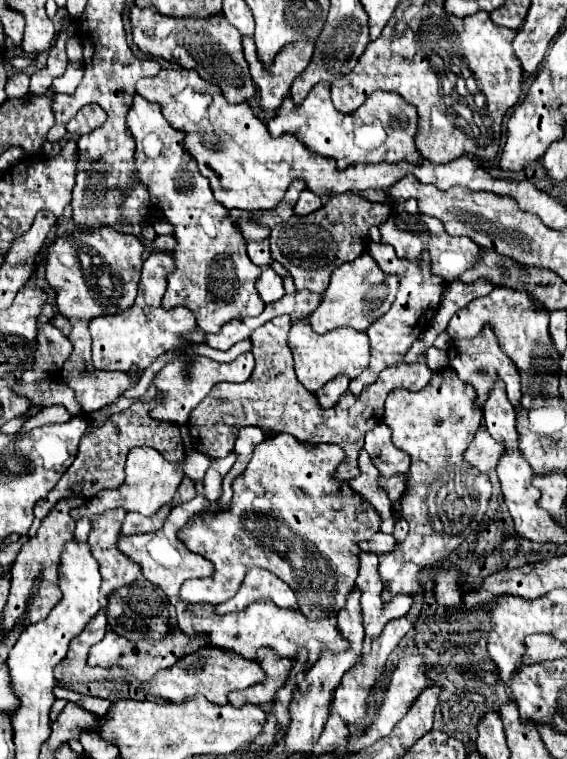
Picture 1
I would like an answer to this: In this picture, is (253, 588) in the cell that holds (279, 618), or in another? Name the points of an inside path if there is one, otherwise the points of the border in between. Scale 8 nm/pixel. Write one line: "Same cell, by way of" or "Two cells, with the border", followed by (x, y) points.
Two cells, with the border (223, 614), (240, 612), (242, 609), (245, 609), (245, 606), (252, 604), (254, 601), (261, 600), (272, 600), (273, 604), (281, 608), (299, 608)

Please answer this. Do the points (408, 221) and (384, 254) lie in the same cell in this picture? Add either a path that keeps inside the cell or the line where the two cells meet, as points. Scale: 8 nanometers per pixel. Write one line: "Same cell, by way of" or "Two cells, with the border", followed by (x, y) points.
Two cells, with the border (379, 244), (391, 245), (396, 252), (396, 257), (400, 259), (416, 260), (421, 257), (424, 251), (429, 252), (432, 262), (432, 273), (436, 276)

